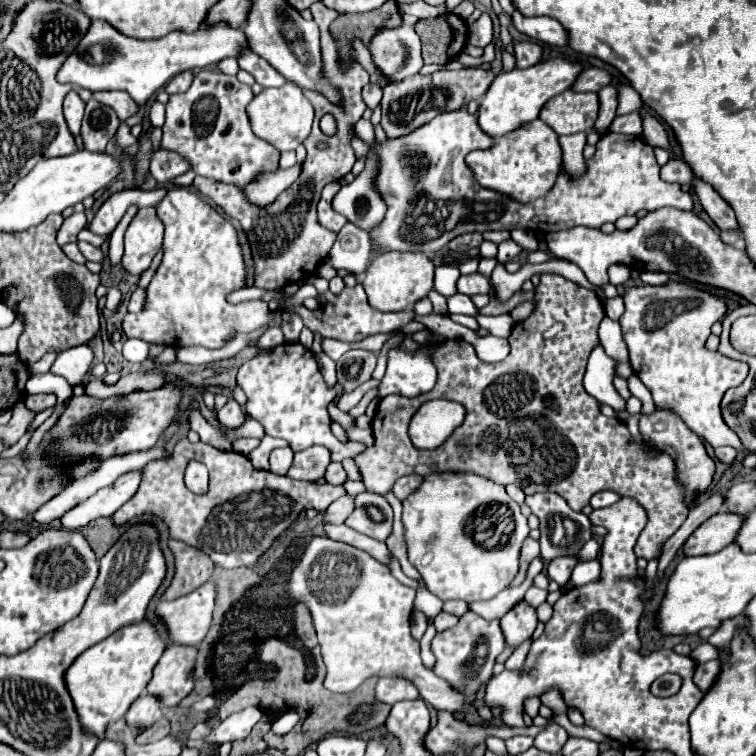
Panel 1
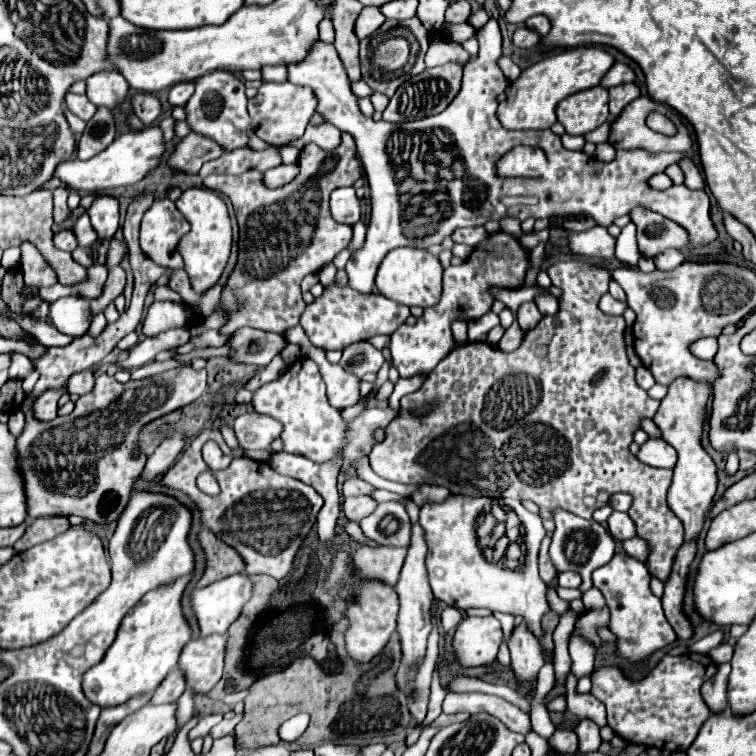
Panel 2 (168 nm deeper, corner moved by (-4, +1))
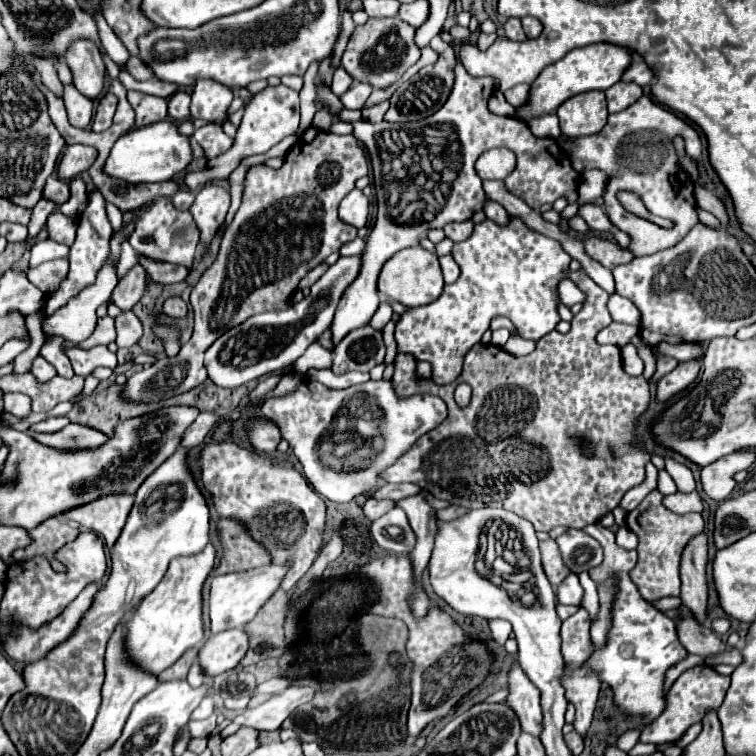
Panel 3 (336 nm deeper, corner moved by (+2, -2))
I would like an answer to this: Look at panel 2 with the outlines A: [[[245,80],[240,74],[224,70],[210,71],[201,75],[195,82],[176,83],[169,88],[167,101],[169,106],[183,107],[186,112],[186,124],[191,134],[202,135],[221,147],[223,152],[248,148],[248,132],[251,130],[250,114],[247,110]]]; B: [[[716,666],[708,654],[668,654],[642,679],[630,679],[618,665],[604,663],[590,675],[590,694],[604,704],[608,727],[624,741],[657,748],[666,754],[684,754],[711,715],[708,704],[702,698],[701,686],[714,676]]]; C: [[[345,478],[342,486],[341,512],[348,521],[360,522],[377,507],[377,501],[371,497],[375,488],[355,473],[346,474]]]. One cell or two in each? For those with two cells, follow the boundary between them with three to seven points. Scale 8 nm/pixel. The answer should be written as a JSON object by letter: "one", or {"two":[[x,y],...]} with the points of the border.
{"A":{"two":[[195,82],[192,94],[183,107]]},"B":"one","C":{"two":[[370,496],[367,494],[353,494],[342,498]]}}

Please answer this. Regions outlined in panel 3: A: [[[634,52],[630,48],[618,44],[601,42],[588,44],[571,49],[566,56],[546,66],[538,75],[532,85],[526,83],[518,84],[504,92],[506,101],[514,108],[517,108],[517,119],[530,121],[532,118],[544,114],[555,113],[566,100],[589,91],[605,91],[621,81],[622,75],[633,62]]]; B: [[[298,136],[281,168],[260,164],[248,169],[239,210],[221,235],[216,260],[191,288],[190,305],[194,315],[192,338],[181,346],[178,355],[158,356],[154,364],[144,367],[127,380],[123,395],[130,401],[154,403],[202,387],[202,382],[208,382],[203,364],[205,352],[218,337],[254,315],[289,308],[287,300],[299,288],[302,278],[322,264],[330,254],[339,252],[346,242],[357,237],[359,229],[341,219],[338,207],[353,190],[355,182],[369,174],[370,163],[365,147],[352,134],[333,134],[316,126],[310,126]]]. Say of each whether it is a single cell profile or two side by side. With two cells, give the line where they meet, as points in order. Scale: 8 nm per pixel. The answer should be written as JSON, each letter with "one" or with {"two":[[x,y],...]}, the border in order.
{"A":{"two":[[531,85],[526,101],[517,109]]},"B":"one"}

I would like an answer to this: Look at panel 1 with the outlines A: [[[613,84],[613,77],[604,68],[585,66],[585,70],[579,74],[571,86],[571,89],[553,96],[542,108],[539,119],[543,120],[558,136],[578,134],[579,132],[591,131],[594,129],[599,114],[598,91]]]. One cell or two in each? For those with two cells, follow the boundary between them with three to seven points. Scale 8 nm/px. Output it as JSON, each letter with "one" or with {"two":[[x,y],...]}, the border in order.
{"A":{"two":[[570,89],[584,91],[597,93]]}}

